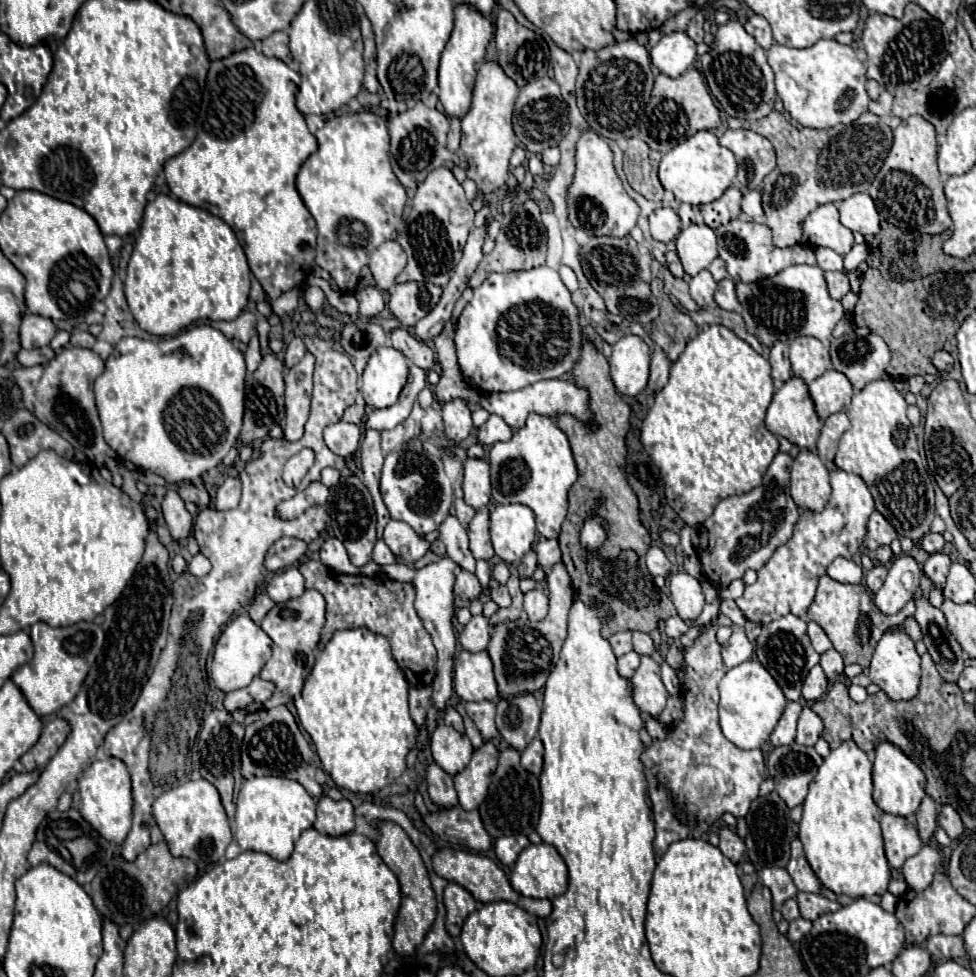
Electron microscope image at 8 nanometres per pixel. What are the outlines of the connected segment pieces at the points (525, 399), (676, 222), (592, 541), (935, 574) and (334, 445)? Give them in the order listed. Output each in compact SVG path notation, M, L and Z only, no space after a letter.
M540 380L532 386L526 386L526 388L520 388L514 392L482 392L480 406L484 410L488 410L490 414L502 416L504 422L508 422L508 426L512 426L512 428L522 428L526 422L526 416L530 412L550 416L550 418L568 412L584 422L592 420L592 412L588 410L588 394L586 394L586 390L578 388L572 380L568 380L568 382L564 382L564 380Z
M658 208L650 214L650 234L658 242L672 242L680 234L680 218L672 208Z
M590 518L584 522L582 530L580 530L580 542L586 548L600 548L602 542L606 540L606 532L604 532L604 520L602 518Z
M942 552L930 554L930 558L924 562L924 574L938 588L944 586L946 576L948 576L948 568L950 568L950 558L946 554L942 554Z
M336 422L336 424L332 424L324 430L324 442L334 454L338 454L342 458L348 458L358 448L360 428L356 424Z

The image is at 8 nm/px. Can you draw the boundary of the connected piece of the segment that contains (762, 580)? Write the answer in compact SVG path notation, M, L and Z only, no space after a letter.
M842 470L830 472L830 486L832 496L826 508L822 512L802 512L792 538L758 570L758 580L752 586L746 586L744 594L736 598L746 620L762 624L768 618L774 620L784 614L806 618L806 610L816 594L818 578L826 574L826 566L838 556L850 560L862 546L868 518L874 512L874 500L868 486L860 476Z

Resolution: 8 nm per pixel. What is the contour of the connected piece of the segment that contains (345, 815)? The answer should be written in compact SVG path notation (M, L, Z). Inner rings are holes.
M322 796L316 808L314 828L326 836L344 836L354 830L354 808L348 800L334 802Z

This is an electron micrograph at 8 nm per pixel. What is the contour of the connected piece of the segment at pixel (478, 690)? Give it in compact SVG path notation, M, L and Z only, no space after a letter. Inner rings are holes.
M462 650L456 660L454 660L454 692L460 696L464 702L482 702L482 700L494 700L498 696L496 690L496 680L492 674L492 662L486 652L476 652L470 654Z

